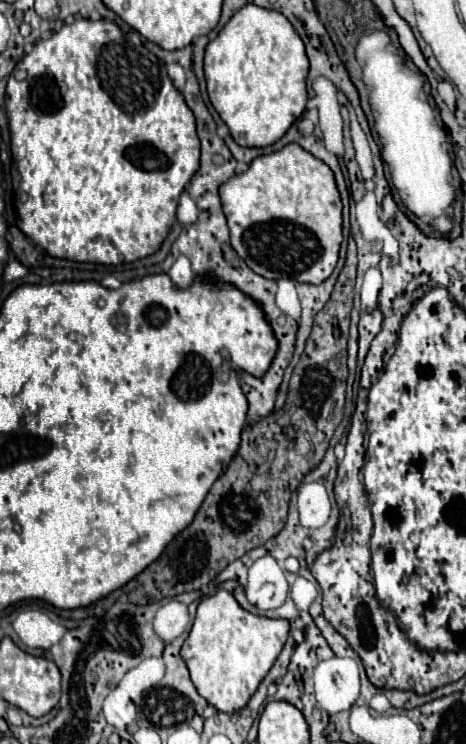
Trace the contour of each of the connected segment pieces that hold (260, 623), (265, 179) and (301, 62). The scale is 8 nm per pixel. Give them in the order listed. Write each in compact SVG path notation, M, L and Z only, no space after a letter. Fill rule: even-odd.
M226 589L204 599L198 605L192 631L182 647L182 659L198 693L218 711L234 713L250 701L260 681L272 669L288 639L290 623L286 619L268 619L242 609Z
M288 143L280 151L256 157L248 171L234 175L220 187L220 199L228 219L230 243L254 273L266 279L288 277L312 285L318 285L332 275L342 243L342 199L332 169L312 153L304 151L298 143Z
M244 5L232 15L214 41L206 47L204 73L206 87L212 107L218 111L222 121L228 125L232 139L242 147L268 147L282 139L294 121L298 121L308 103L306 77L308 77L308 57L304 41L292 27L292 23L278 11L264 9L258 5Z

